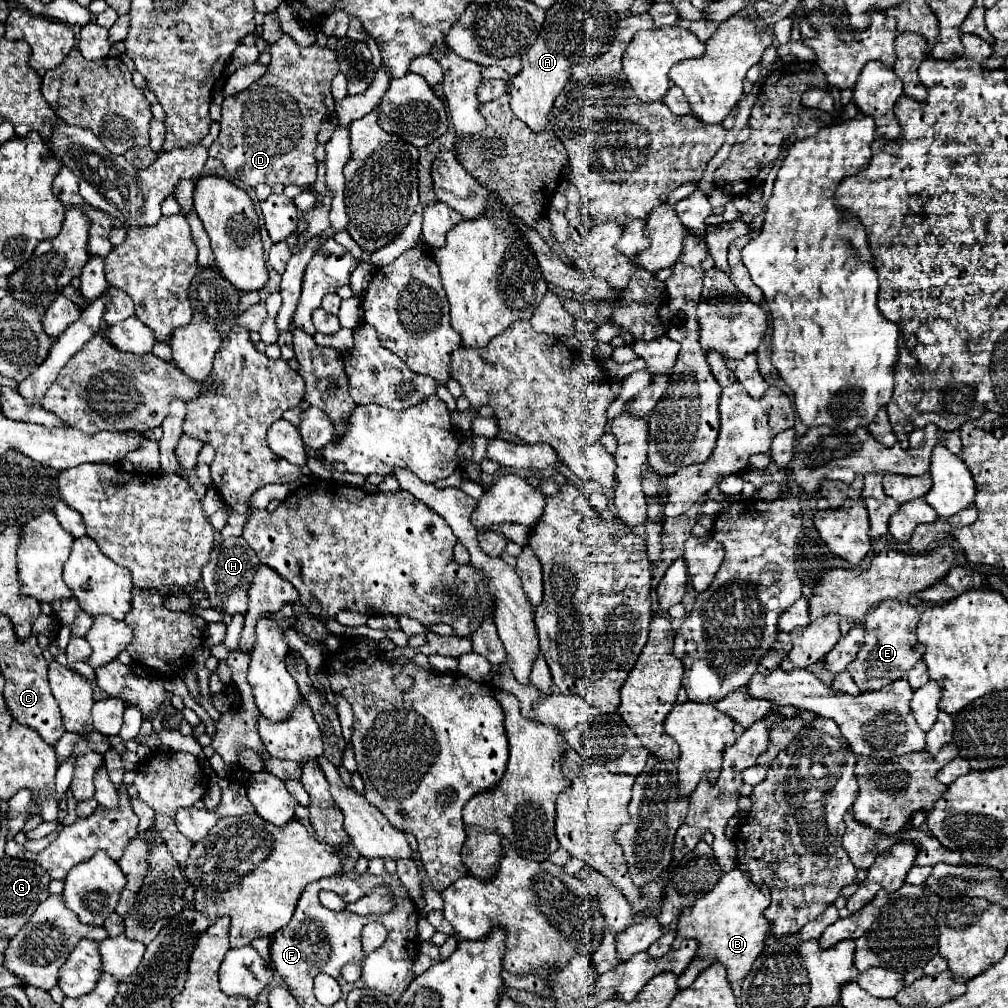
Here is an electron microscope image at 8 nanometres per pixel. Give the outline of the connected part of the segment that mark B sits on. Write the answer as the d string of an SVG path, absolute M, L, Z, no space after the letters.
M734 868L728 874L722 874L710 892L682 910L676 926L676 940L680 942L686 938L694 938L698 942L696 958L712 956L726 966L730 982L742 980L764 950L764 940L770 932L770 922L764 918L764 910L768 904L768 888L764 884L754 886L746 872Z

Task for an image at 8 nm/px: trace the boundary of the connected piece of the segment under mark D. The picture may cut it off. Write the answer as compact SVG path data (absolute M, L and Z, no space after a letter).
M286 34L270 46L270 56L272 56L272 62L268 64L268 70L260 80L256 80L244 92L224 98L220 134L210 146L208 154L222 160L228 174L240 180L248 188L254 188L260 182L270 186L294 184L294 186L306 188L316 182L314 148L316 148L316 136L326 118L326 106L322 100L324 100L324 94L330 90L332 78L340 70L338 58L330 48L320 48L318 44L310 48L302 48Z

